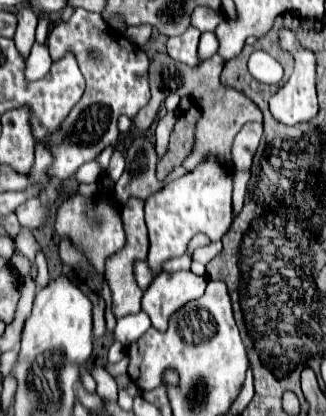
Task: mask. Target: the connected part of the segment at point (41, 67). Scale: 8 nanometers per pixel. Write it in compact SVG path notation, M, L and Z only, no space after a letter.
M36 42L36 44L32 46L32 50L30 50L28 60L26 60L26 70L24 71L26 80L40 80L42 76L48 74L50 64L52 64L52 58L50 58L48 46Z

